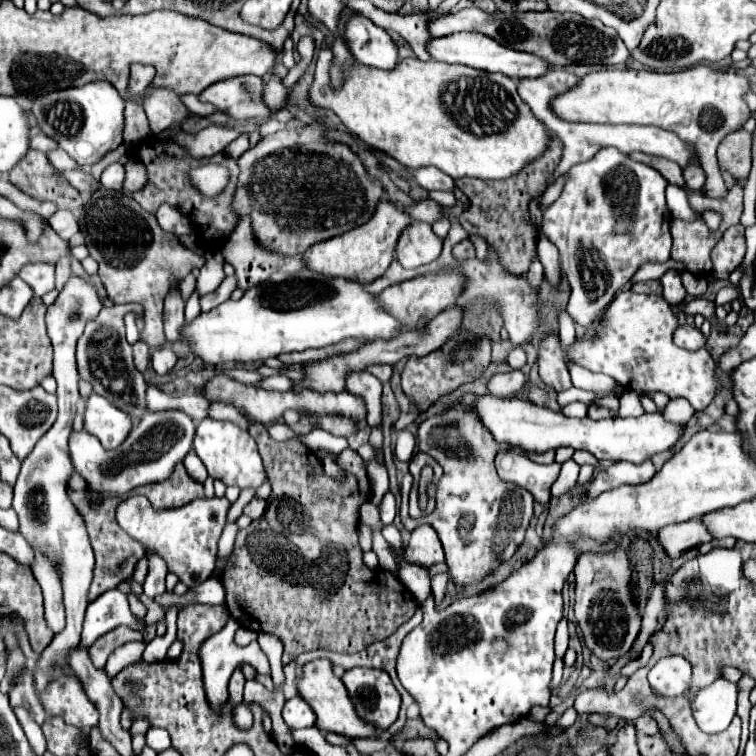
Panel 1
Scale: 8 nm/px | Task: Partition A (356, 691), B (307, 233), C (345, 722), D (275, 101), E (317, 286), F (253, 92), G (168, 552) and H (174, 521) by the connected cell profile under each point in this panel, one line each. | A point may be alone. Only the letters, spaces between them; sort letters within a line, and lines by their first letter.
A
B
C
D
E
F
G H

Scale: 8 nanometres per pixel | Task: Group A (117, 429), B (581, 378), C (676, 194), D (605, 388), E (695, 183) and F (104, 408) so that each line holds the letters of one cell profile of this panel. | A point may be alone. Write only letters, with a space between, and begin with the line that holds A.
A F
B D
C
E

